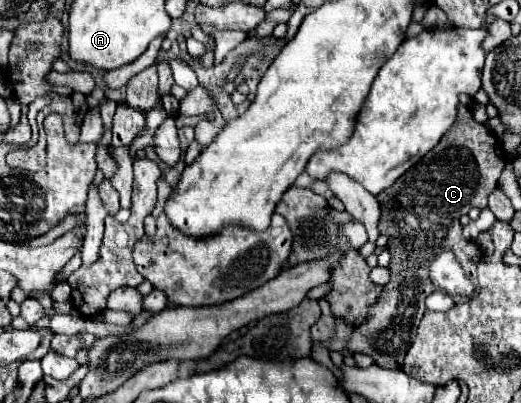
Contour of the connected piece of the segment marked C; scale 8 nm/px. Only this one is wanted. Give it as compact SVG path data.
M460 105L456 125L452 125L440 143L390 185L388 191L376 195L382 207L378 231L388 237L388 251L392 255L390 281L384 285L380 299L370 305L368 317L352 329L346 341L350 353L372 355L374 363L386 369L402 367L406 351L416 337L418 323L426 311L424 299L438 291L430 283L428 267L440 251L450 249L466 277L476 283L476 265L482 259L482 251L476 243L464 241L458 219L472 207L486 207L488 193L498 185L504 165L498 139L486 129L486 125L472 119L468 107Z

